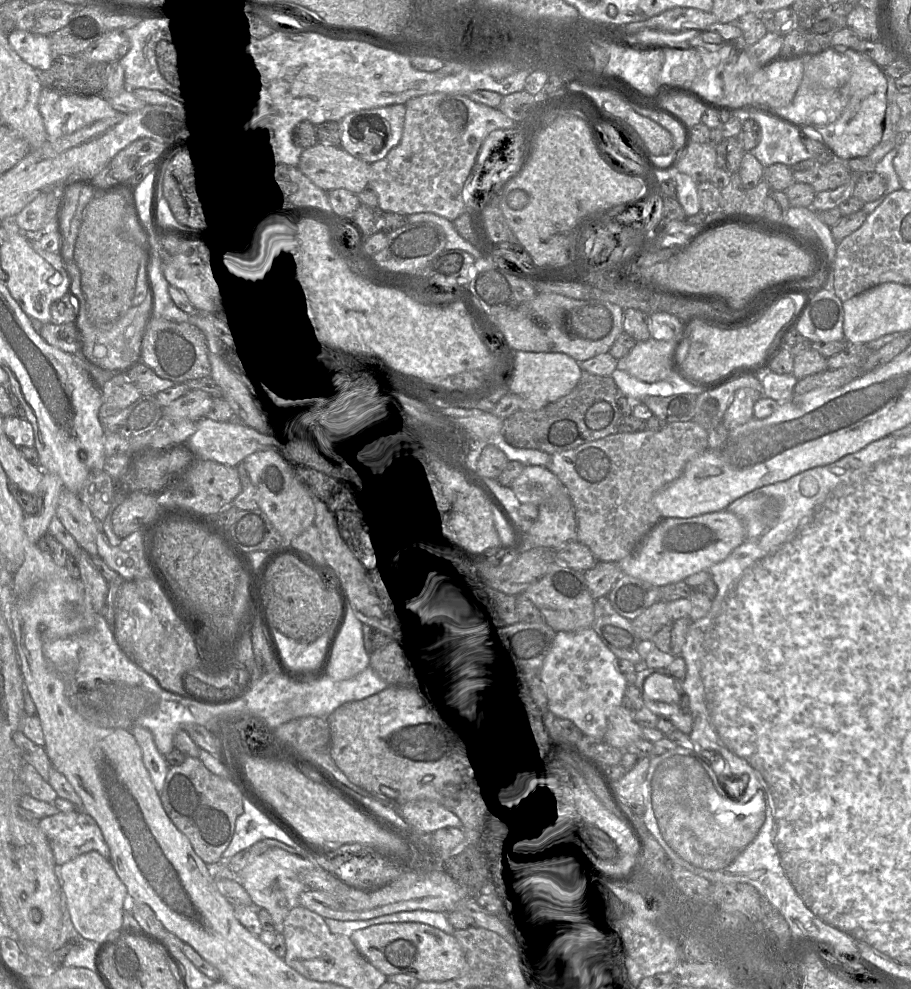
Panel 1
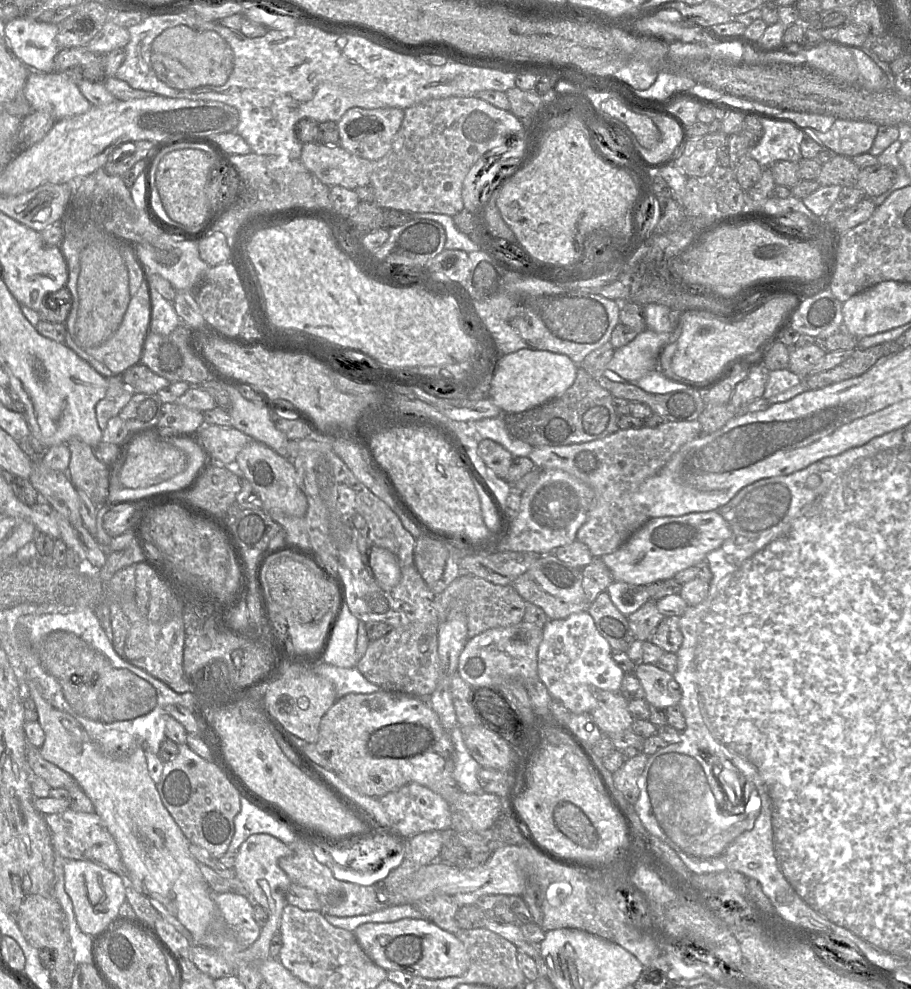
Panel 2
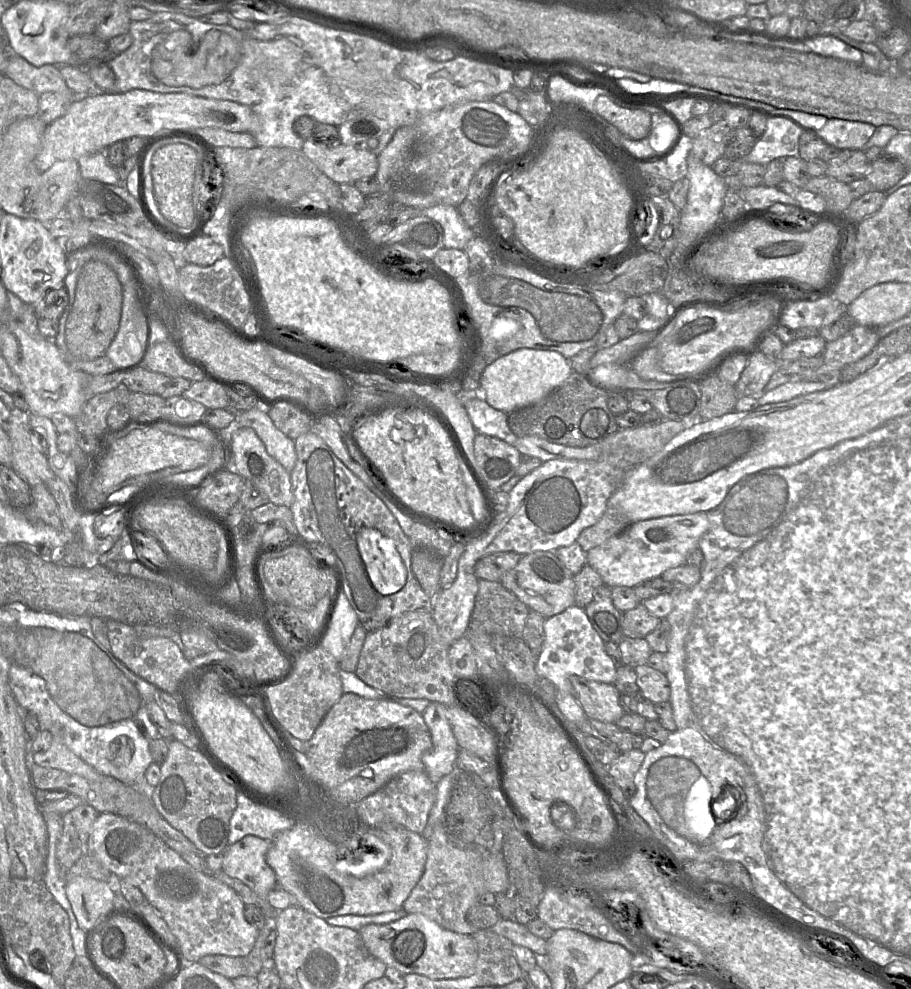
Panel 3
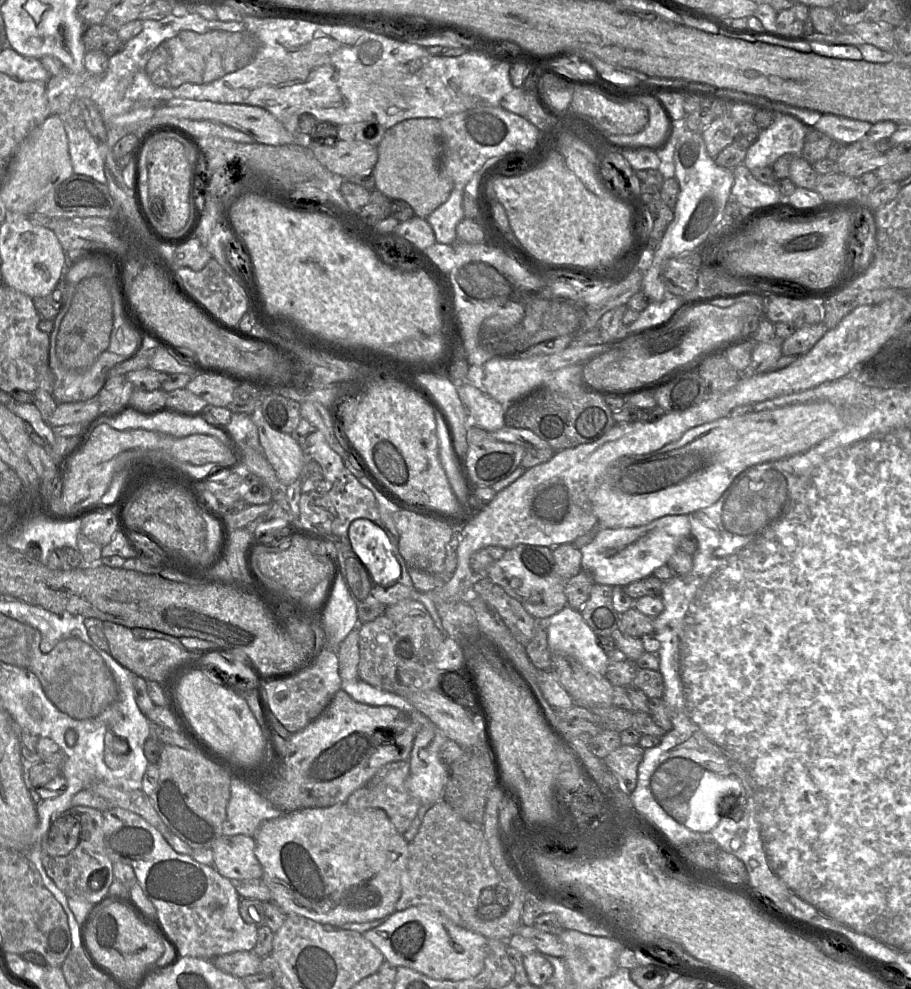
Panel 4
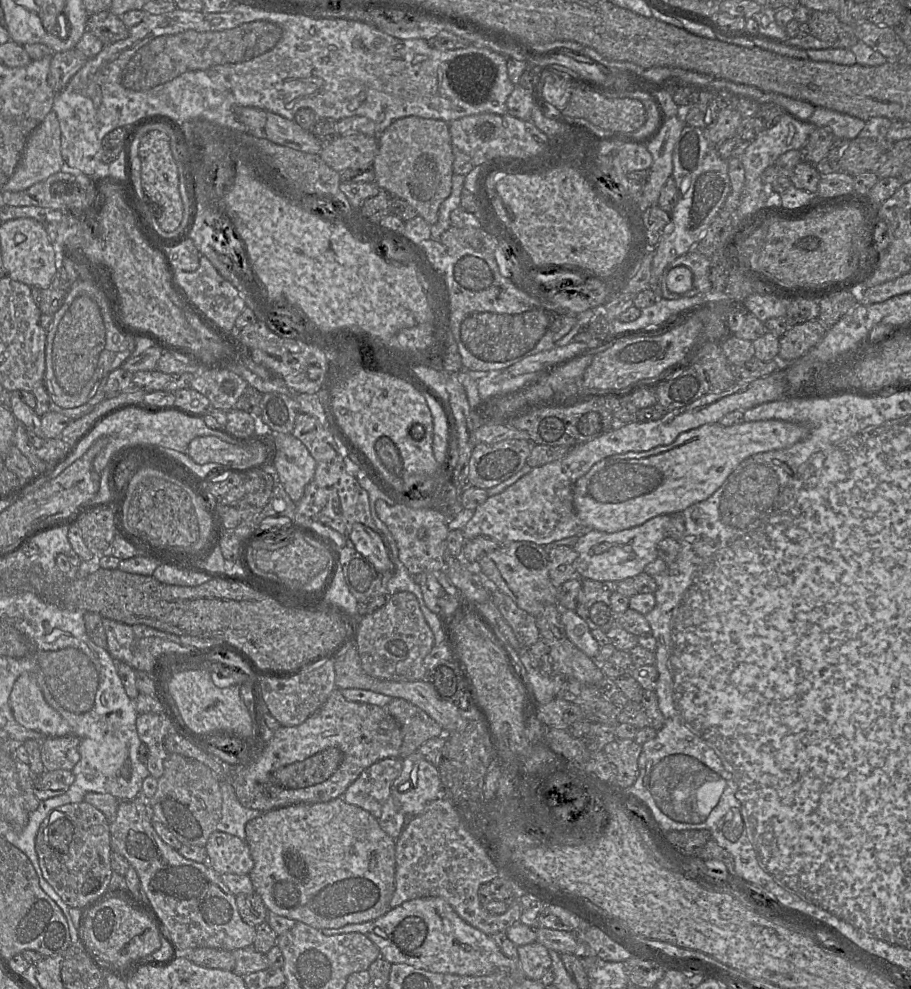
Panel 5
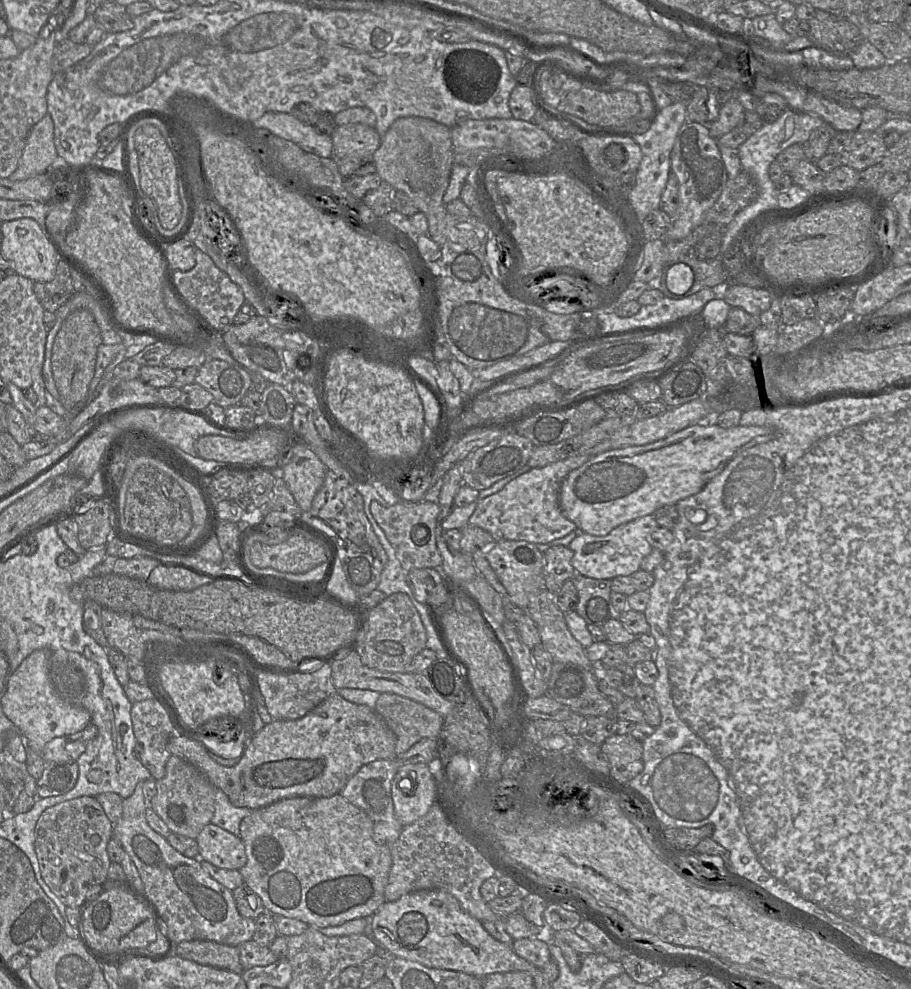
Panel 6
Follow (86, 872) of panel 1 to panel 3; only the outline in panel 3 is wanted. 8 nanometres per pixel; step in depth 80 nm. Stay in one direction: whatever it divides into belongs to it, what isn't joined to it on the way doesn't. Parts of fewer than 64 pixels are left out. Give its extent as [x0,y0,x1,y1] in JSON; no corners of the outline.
[66,874,120,933]

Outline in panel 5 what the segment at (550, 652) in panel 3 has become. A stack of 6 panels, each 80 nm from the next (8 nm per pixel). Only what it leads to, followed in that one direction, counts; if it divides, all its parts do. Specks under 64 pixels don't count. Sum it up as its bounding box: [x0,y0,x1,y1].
[561,609,600,659]

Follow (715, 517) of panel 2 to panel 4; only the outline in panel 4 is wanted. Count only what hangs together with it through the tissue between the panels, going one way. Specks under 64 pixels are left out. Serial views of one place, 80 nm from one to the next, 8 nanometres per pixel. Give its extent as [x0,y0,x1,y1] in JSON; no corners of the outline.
[580,515,691,587]

